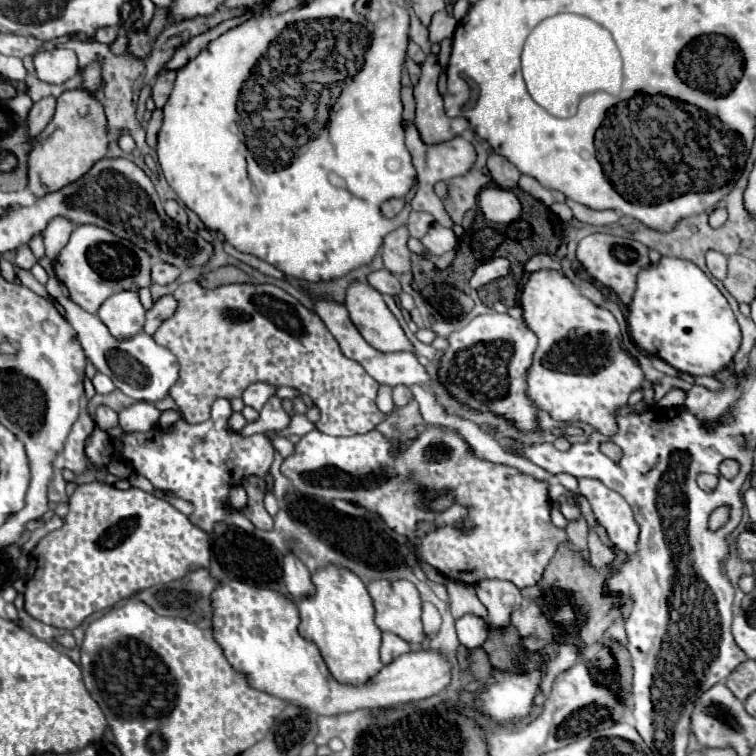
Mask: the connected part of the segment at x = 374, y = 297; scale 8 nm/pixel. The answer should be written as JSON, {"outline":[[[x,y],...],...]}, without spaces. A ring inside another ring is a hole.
{"outline":[[[352,283],[346,293],[346,309],[362,337],[378,351],[412,351],[408,337],[376,289]]]}

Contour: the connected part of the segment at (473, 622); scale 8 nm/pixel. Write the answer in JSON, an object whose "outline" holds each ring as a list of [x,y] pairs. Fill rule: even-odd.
{"outline":[[[464,615],[456,621],[458,639],[464,647],[482,647],[488,637],[488,623],[476,615]]]}

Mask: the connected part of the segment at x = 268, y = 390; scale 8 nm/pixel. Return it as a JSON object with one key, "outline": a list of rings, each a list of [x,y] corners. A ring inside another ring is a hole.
{"outline":[[[252,383],[252,385],[244,391],[242,399],[244,399],[246,405],[254,407],[256,411],[260,411],[260,409],[264,407],[264,403],[266,403],[272,395],[276,395],[276,387],[268,385],[268,383]]]}

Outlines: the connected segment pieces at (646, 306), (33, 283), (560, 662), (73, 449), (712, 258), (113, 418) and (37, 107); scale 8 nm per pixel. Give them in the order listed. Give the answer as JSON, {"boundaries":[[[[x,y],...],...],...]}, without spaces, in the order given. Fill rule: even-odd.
{"boundaries":[[[[662,257],[658,265],[650,265],[638,275],[638,287],[632,303],[628,305],[628,327],[630,335],[642,351],[656,355],[690,375],[714,375],[724,369],[740,347],[740,327],[718,287],[690,261]]],[[[18,269],[16,273],[18,273],[18,279],[20,279],[20,283],[22,283],[22,285],[26,285],[26,287],[28,287],[28,289],[32,289],[34,293],[38,293],[38,295],[48,297],[48,299],[50,299],[50,295],[48,295],[48,291],[44,289],[44,285],[40,285],[40,283],[38,283],[38,281],[32,277],[32,273],[30,273],[30,271]]],[[[562,643],[560,645],[560,655],[544,667],[544,675],[542,675],[542,683],[540,683],[540,689],[544,691],[544,695],[550,693],[550,687],[552,687],[552,681],[556,679],[556,675],[562,673],[562,671],[566,671],[566,669],[570,669],[578,661],[580,661],[578,649],[574,645]]],[[[80,413],[78,421],[74,423],[66,445],[62,449],[62,453],[58,453],[54,467],[58,469],[70,469],[74,475],[80,475],[86,471],[86,457],[84,457],[84,441],[88,437],[88,433],[92,431],[92,419],[88,413]]],[[[708,251],[706,253],[706,267],[716,279],[724,281],[726,279],[726,269],[728,269],[728,259],[724,255],[720,255],[718,251]]],[[[98,407],[96,409],[96,425],[102,431],[110,431],[112,427],[118,425],[118,415],[110,407]]],[[[44,97],[32,105],[30,115],[28,115],[28,125],[30,125],[32,137],[36,137],[40,131],[44,131],[44,127],[52,121],[54,105],[56,105],[56,97]]]]}

